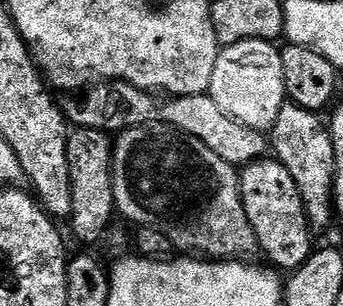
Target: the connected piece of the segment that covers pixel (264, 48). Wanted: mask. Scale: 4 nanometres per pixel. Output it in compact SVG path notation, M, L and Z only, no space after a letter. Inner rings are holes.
M243 40L221 47L220 57L214 66L214 78L210 78L207 95L222 106L238 122L254 130L267 133L285 106L288 91L282 74L281 49L270 40Z

